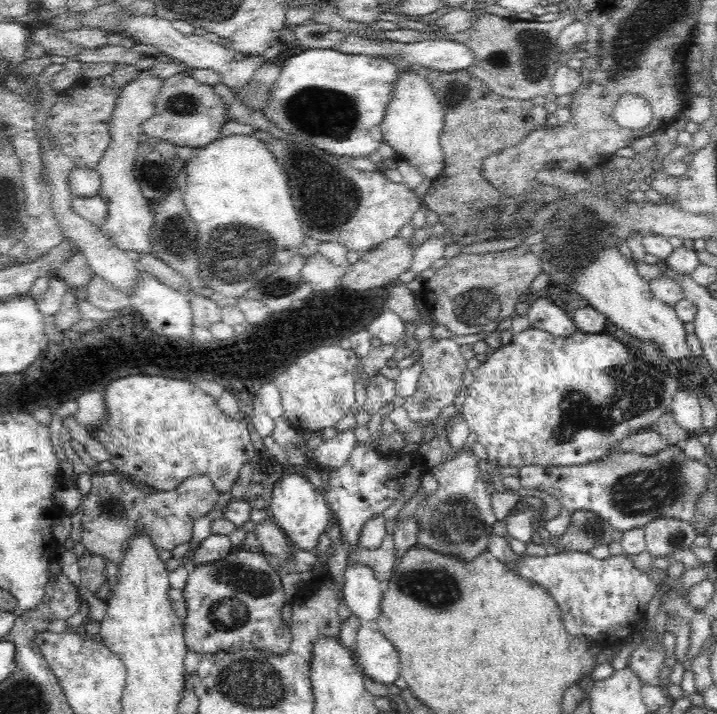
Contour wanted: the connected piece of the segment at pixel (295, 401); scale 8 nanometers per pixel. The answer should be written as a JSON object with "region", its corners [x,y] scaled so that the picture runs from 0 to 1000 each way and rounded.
{"region":[[[449,483],[418,499],[402,511],[393,524],[379,534],[393,556],[395,584],[424,608],[437,608],[452,599],[467,598],[494,566],[497,528],[494,515],[499,501],[491,486],[480,489],[470,483]]]}

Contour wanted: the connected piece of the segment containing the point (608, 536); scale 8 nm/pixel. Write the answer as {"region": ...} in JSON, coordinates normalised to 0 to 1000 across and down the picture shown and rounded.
{"region":[[[821,714],[796,720],[789,745],[780,751],[780,762],[789,770],[820,775],[837,762],[848,763],[854,756],[856,738],[837,721]]]}

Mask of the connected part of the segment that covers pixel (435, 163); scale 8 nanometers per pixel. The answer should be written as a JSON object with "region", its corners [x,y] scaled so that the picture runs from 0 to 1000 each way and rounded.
{"region":[[[569,97],[554,104],[548,115],[547,137],[529,181],[534,197],[541,200],[556,223],[569,225],[593,248],[604,251],[619,237],[619,216],[614,193],[619,179],[619,148],[607,134],[607,126],[586,99]]]}

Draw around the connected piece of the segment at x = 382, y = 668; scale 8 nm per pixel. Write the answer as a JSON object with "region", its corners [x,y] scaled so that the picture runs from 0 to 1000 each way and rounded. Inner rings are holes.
{"region":[[[506,874],[498,887],[497,917],[503,938],[530,958],[547,958],[555,950],[558,924],[554,909],[522,875]]]}

